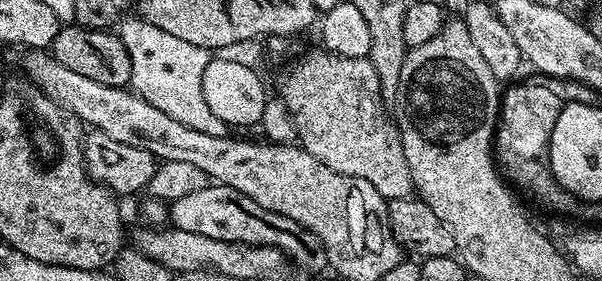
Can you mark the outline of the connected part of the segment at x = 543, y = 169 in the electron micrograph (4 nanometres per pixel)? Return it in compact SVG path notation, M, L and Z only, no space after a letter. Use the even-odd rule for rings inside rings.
M542 83L535 85L510 84L499 101L499 120L493 139L496 164L510 186L522 189L531 200L545 209L558 209L565 219L573 219L582 202L568 193L555 179L549 162L549 136L555 119L561 114L562 101L547 91ZM518 185L518 186L517 186Z

